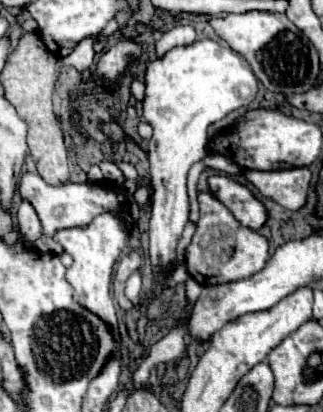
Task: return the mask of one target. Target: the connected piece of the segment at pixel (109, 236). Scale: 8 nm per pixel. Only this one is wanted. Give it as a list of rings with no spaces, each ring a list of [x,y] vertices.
[[[112,210],[98,214],[98,218],[94,218],[90,222],[90,226],[58,230],[54,234],[54,240],[60,242],[64,252],[68,252],[74,258],[74,264],[68,268],[66,278],[74,286],[76,300],[90,312],[98,314],[114,330],[118,328],[118,318],[116,318],[114,302],[110,296],[110,276],[112,276],[114,262],[118,260],[118,256],[122,254],[122,250],[128,244],[128,236],[130,236],[130,232],[128,232],[124,220],[120,218],[118,212],[112,212]]]

